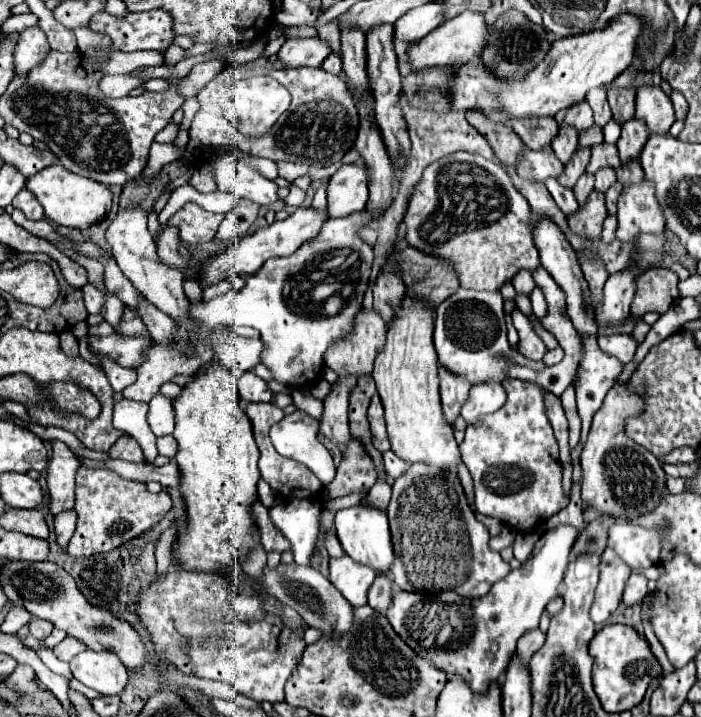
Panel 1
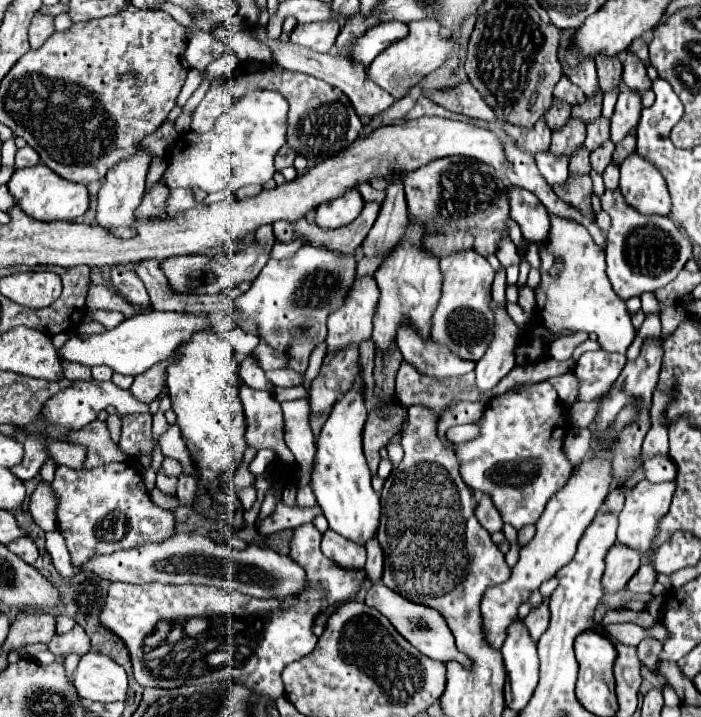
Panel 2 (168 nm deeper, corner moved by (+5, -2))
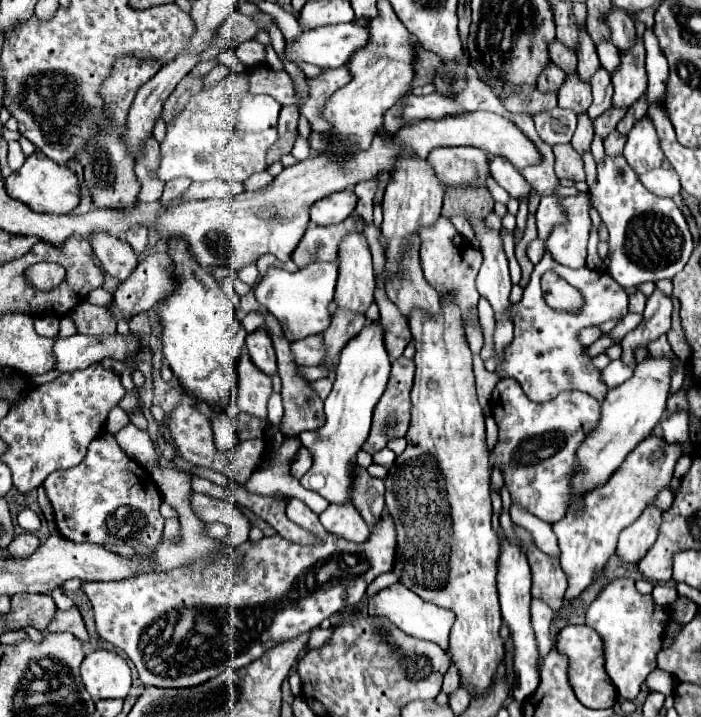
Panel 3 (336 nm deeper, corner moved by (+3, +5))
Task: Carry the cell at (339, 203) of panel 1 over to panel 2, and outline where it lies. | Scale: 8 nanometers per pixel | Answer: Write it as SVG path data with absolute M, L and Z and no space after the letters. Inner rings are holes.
M348 190L342 198L330 200L316 208L314 222L320 228L340 228L350 224L364 208L364 200L358 190Z

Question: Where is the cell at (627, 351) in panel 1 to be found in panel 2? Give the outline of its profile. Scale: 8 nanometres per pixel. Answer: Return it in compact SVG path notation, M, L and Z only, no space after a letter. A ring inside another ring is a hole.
M550 214L550 242L540 246L540 284L536 288L536 324L526 330L522 344L516 350L516 366L528 366L538 358L546 356L550 350L550 340L564 332L595 332L598 342L604 350L626 354L628 346L634 340L634 326L622 302L606 276L604 250L596 246L588 230L570 220ZM556 256L562 256L566 268L558 278L550 278L548 270Z

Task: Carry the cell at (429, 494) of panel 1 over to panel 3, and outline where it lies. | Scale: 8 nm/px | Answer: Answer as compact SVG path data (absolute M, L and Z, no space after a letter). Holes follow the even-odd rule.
M442 303L440 319L436 321L430 315L412 315L410 329L416 343L416 379L410 393L412 419L406 433L408 447L396 457L384 479L386 515L392 517L396 525L396 559L392 573L424 601L454 611L456 621L450 631L448 653L458 669L460 685L476 699L492 687L496 671L504 661L504 639L498 633L502 617L496 587L500 541L490 525L490 457L484 415L474 389L472 353L468 351L464 331L460 331L460 315L456 315L456 309L444 307Z

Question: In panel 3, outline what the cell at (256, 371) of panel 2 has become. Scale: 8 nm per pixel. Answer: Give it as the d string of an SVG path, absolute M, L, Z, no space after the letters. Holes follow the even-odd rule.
M264 329L250 333L246 337L246 347L248 347L248 355L252 359L252 363L266 375L274 375L276 373L276 355L274 355L274 347L272 341L268 337L268 333Z

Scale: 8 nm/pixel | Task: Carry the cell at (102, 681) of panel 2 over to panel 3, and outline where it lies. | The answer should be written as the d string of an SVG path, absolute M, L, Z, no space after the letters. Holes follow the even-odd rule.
M96 649L84 657L80 677L86 691L98 699L124 699L130 691L130 667L114 651Z

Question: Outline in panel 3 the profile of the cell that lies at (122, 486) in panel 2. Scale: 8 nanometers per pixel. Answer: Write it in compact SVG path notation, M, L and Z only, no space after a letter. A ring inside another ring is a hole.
M112 435L94 439L80 465L54 471L46 477L44 487L54 507L56 527L70 541L98 543L120 555L150 555L152 547L162 539L160 491L156 491L150 471L130 459Z

